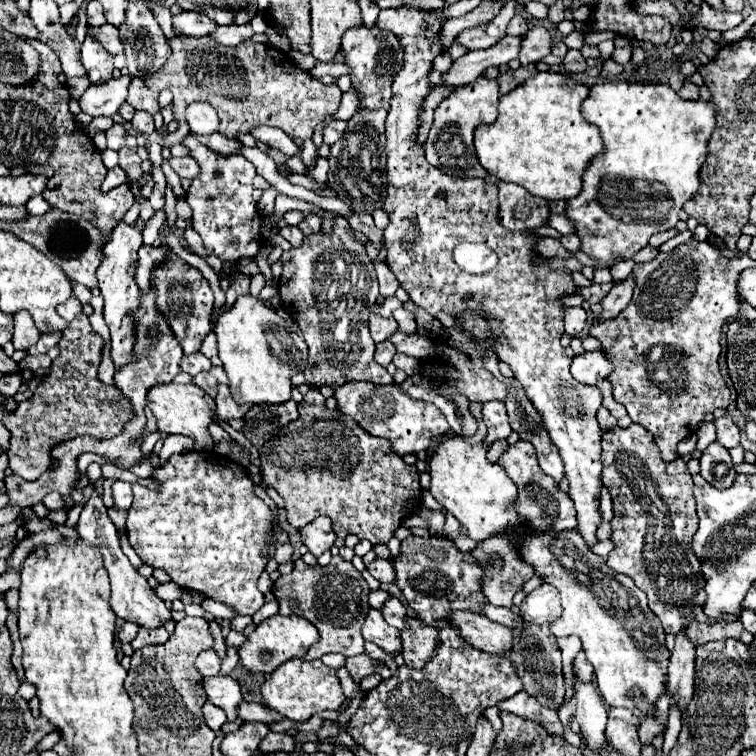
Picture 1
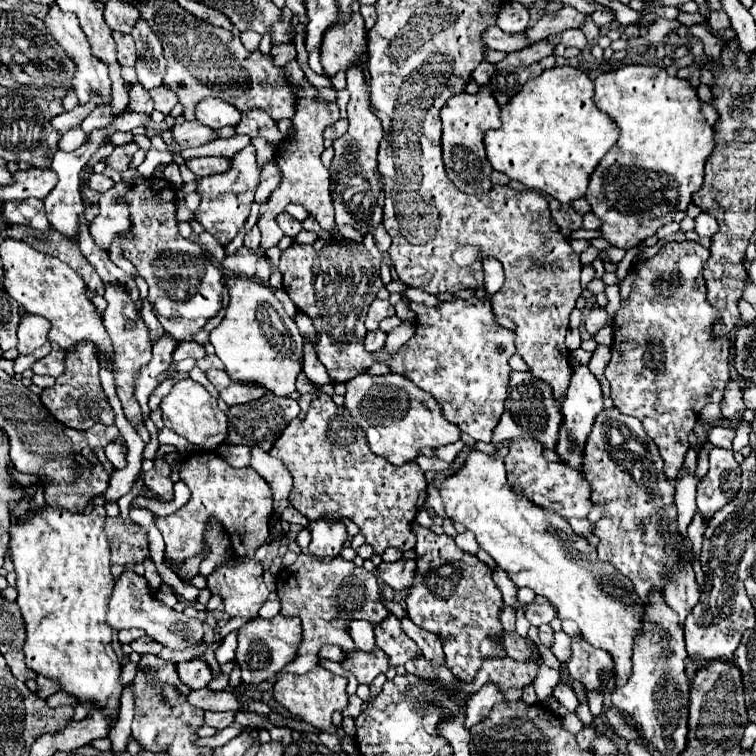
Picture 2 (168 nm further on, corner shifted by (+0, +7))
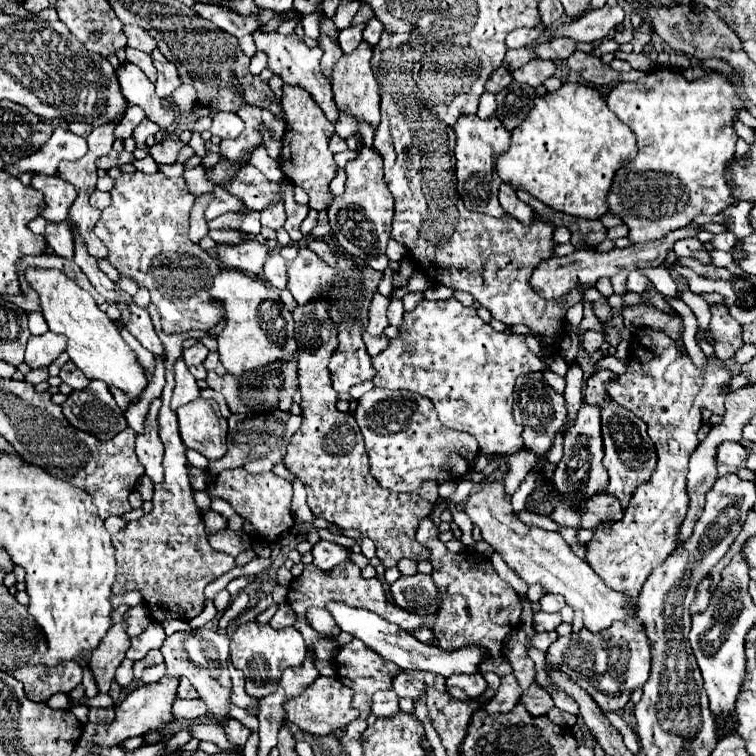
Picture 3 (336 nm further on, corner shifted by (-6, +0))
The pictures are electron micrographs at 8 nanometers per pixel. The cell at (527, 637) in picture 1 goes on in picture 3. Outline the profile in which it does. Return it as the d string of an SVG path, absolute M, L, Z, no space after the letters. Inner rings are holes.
M556 631L535 633L535 636L531 638L531 644L533 644L533 646L537 646L539 650L547 652L547 646L549 646L549 644L553 644L553 642L555 642L556 640Z

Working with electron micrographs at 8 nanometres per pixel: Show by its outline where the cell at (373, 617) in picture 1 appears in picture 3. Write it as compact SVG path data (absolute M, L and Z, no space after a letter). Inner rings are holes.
M399 670L399 674L393 678L393 690L399 698L417 700L425 686L445 690L445 678L441 674L429 674L421 670Z

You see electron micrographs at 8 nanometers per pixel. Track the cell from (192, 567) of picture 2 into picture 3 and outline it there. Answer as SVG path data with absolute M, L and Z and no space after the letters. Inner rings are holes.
M149 304L151 320L155 322L155 330L165 346L165 378L167 384L163 388L161 400L163 406L159 410L159 438L165 446L163 456L163 468L165 478L161 484L155 486L155 500L153 510L145 514L143 518L135 522L127 522L125 528L121 528L117 534L111 536L113 546L117 550L117 578L113 584L113 594L123 594L125 590L141 590L143 600L149 608L149 614L153 620L169 620L169 618L181 618L191 620L205 608L205 596L203 590L207 584L211 584L221 574L229 572L235 566L235 558L217 552L211 548L205 536L203 520L197 512L193 490L187 480L187 458L185 458L185 444L181 442L179 428L177 428L177 416L169 408L173 386L175 386L175 362L181 358L183 342L188 338L201 340L207 332L191 330L183 334L165 334L159 326L159 312L155 304Z

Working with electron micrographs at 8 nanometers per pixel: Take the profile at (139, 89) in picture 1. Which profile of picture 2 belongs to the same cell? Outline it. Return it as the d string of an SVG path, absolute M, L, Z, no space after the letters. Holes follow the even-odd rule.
M165 87L153 89L153 91L151 91L151 97L153 97L153 101L155 101L155 109L159 109L159 111L165 113L165 115L169 115L169 111L179 103L177 95L175 95L173 91L165 89Z

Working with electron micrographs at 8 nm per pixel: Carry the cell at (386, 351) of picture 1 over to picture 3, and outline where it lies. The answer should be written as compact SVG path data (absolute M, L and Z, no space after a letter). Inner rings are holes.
M363 334L363 340L365 340L365 346L367 346L367 352L371 356L377 356L381 350L385 350L385 346L389 346L389 338L387 336L371 336L371 334Z

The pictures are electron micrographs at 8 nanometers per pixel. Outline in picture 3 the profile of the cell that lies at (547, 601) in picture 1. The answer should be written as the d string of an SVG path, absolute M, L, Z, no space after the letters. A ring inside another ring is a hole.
M535 612L533 614L533 628L535 632L551 632L555 630L559 624L561 624L561 616L555 612L555 614L547 614L547 612Z

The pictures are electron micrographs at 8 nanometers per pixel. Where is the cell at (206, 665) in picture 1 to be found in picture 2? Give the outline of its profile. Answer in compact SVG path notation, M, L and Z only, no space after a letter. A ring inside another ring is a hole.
M197 657L191 659L191 661L177 663L177 675L179 675L179 679L183 679L183 683L185 683L187 687L191 687L193 691L207 687L207 683L213 679L209 665L207 665L203 659L197 659Z

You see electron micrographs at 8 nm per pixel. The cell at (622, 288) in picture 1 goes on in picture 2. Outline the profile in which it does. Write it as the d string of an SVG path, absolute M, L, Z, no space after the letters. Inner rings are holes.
M595 307L595 309L591 309L591 313L589 313L589 317L587 317L587 321L585 321L585 329L591 333L591 335L595 335L605 323L607 323L607 313L605 313L605 309L603 307Z

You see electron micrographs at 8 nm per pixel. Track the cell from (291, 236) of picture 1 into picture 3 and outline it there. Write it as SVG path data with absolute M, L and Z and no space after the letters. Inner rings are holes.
M282 180L280 186L284 193L284 208L285 212L287 212L285 230L289 232L293 242L299 242L303 238L303 234L299 230L299 224L305 220L305 216L309 212L309 206L295 202L295 198L293 198L293 185L290 182Z

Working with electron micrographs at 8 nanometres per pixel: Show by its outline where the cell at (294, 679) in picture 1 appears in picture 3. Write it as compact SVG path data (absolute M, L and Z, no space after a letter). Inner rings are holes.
M319 676L309 686L309 690L305 690L297 698L291 698L289 702L285 702L285 714L301 730L315 734L315 736L327 736L337 728L345 728L351 720L355 720L359 716L359 710L355 710L351 706L351 698L353 698L353 692L339 678Z

